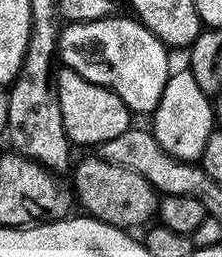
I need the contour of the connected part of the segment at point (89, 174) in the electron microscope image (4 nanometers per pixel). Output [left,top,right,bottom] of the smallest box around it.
[72,156,160,227]

